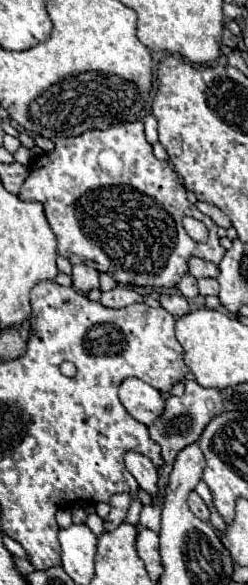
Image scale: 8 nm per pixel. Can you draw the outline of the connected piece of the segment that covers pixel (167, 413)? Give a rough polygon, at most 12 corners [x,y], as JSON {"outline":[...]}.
{"outline":[[184,382],[148,426],[160,446],[158,494],[140,526],[160,530],[160,510],[174,458],[222,412],[220,392]]}

